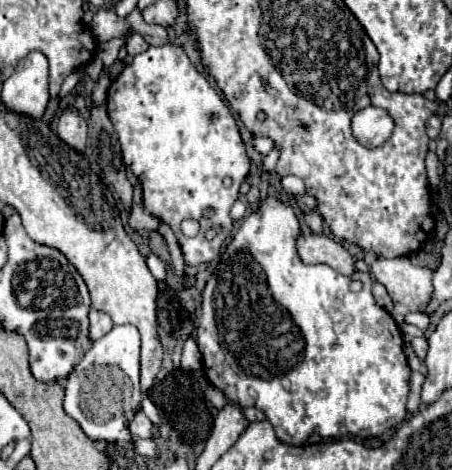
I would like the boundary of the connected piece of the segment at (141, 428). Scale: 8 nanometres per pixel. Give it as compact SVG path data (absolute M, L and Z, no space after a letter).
M137 413L129 425L129 431L131 431L133 441L135 439L151 439L153 437L153 423L147 419L145 413Z

